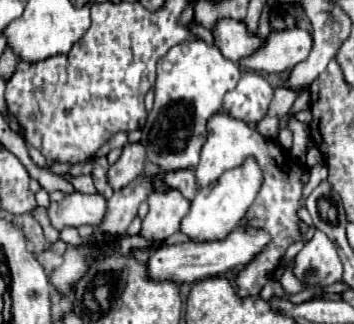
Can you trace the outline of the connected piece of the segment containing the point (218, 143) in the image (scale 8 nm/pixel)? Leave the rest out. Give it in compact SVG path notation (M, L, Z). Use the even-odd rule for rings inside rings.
M219 110L217 114L213 114L209 118L207 132L209 132L209 136L207 136L207 142L203 144L201 160L195 166L195 178L201 188L215 182L225 170L237 168L247 156L255 156L259 160L259 166L263 168L265 182L261 186L259 198L255 198L255 202L247 210L243 226L255 224L257 228L267 230L271 234L271 244L263 250L263 256L255 256L255 260L251 260L251 264L247 264L247 268L241 270L237 276L239 296L253 296L253 294L259 294L261 288L265 286L265 282L271 278L271 274L279 266L281 258L285 256L285 250L293 242L303 238L303 234L299 234L299 230L297 230L297 222L299 222L297 208L299 208L299 200L301 200L303 180L309 178L309 170L305 166L301 168L291 158L291 154L287 158L287 154L283 152L283 148L279 144L263 138L257 130L251 130L243 120L229 116L225 110Z

